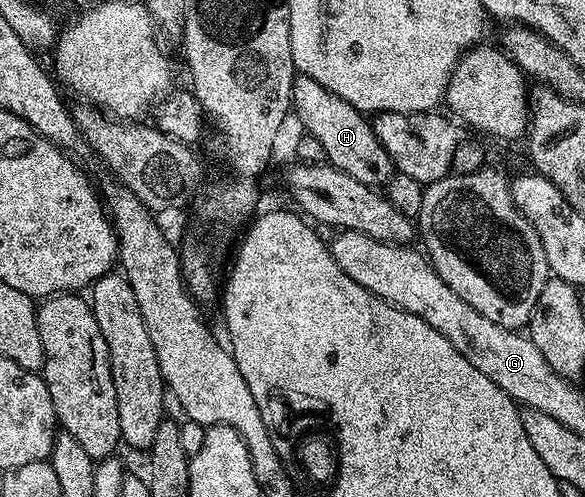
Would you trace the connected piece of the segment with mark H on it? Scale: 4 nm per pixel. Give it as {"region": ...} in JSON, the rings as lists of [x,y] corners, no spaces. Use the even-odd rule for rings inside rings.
{"region":[[[298,73],[293,79],[291,110],[295,118],[297,114],[298,120],[301,121],[300,129],[315,136],[315,140],[323,144],[325,162],[328,165],[334,166],[339,172],[347,172],[351,180],[359,180],[359,184],[374,188],[384,187],[393,177],[393,161],[387,156],[383,144],[379,144],[372,123],[362,111],[347,104],[347,100],[327,92],[327,88],[323,88],[315,80]]]}

